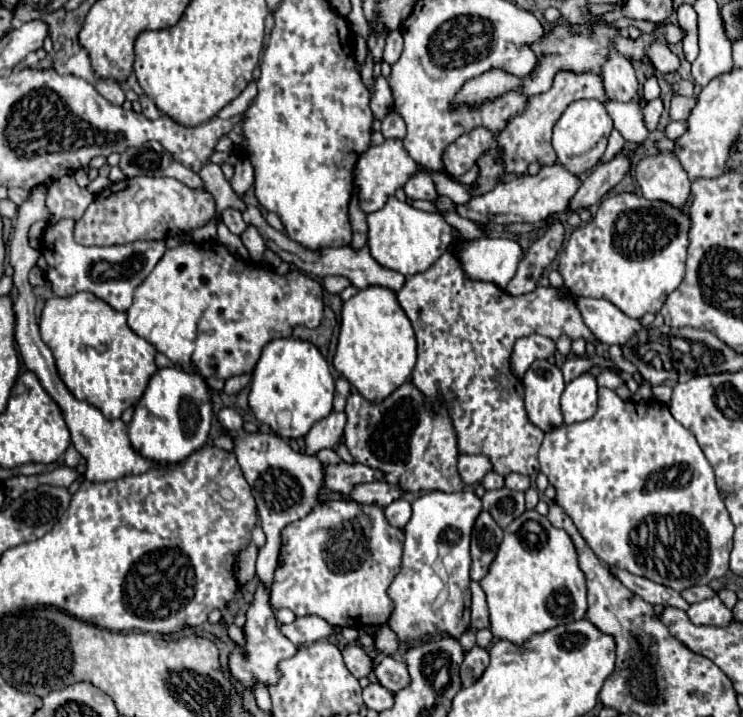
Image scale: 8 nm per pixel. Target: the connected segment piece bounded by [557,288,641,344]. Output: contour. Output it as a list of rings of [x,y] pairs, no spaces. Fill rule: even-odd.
[[[557,288],[557,294],[565,300],[575,302],[575,306],[583,316],[583,322],[599,342],[623,344],[627,342],[627,338],[631,338],[631,334],[635,334],[635,330],[641,328],[639,320],[625,316],[617,306],[613,306],[603,298],[577,296],[567,288]]]

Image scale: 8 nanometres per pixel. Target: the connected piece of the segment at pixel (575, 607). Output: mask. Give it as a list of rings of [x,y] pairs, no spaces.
[[[525,510],[505,528],[497,556],[481,580],[495,638],[523,644],[533,634],[581,620],[587,612],[585,576],[577,564],[575,546],[565,530],[555,528],[537,510]]]

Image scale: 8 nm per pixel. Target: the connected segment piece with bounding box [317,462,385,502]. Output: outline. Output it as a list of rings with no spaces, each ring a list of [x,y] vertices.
[[[339,462],[339,464],[327,464],[325,466],[325,482],[319,490],[317,500],[319,502],[331,502],[331,500],[347,500],[355,486],[377,482],[385,474],[377,468],[359,464],[359,462]]]

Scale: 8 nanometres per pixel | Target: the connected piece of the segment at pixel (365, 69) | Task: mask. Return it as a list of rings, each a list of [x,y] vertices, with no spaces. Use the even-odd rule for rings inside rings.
[[[369,50],[366,61],[364,65],[360,68],[362,81],[369,90],[369,92],[373,91],[373,66],[374,63],[372,60],[371,51]]]

